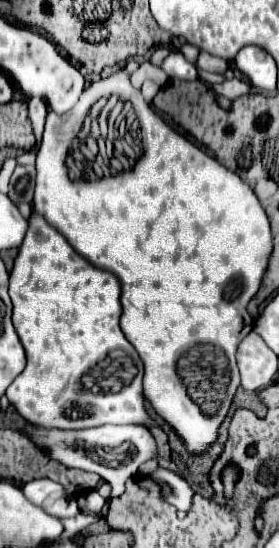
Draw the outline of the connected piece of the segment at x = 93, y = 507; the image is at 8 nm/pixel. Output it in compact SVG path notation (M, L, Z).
M96 490L88 492L88 506L86 506L86 510L82 510L82 514L96 514L104 504L106 504L106 500Z

